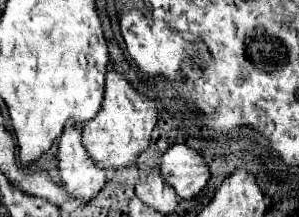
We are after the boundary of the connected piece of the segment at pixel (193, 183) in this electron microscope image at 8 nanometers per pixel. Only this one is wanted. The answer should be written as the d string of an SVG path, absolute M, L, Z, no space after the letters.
M177 143L161 157L161 175L181 199L193 199L209 181L211 171L205 159L191 147Z

